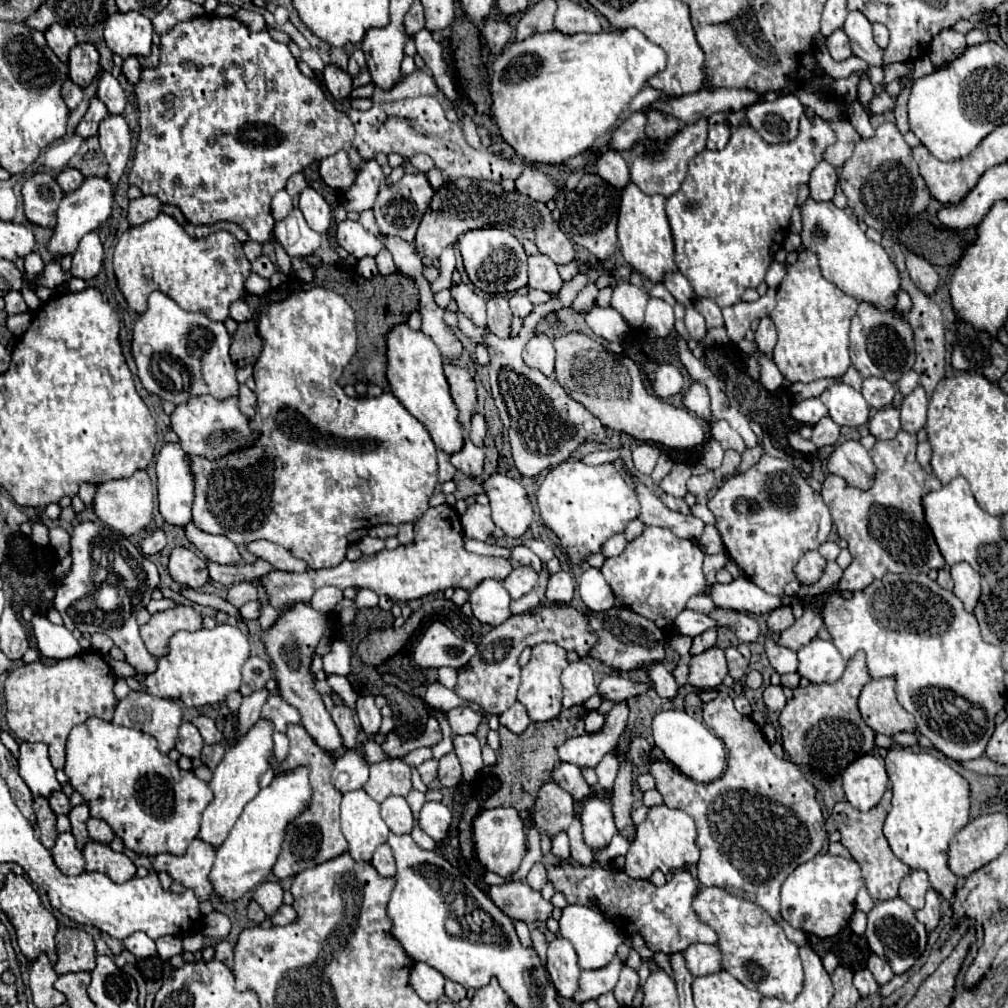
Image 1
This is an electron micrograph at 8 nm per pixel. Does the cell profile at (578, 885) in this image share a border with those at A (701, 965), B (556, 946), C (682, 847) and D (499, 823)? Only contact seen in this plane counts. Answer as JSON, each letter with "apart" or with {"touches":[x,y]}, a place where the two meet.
{"A":{"touches":[699,942]},"B":"apart","C":{"touches":[634,878]},"D":"apart"}

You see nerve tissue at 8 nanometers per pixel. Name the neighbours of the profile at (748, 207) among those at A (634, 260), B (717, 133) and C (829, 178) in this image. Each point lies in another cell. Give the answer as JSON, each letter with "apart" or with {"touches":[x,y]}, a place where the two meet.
{"A":{"touches":[671,235]},"B":{"touches":[724,145]},"C":{"touches":[812,170]}}

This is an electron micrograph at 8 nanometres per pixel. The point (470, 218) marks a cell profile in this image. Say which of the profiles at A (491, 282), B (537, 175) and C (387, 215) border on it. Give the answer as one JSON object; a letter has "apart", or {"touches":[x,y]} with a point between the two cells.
{"A":{"touches":[490,226]},"B":{"touches":[529,197]},"C":{"touches":[422,216]}}

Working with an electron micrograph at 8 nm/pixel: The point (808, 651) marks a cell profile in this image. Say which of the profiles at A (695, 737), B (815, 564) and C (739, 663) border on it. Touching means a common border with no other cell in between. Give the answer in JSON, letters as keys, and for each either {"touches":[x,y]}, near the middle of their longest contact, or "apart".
{"A":"apart","B":"apart","C":"apart"}

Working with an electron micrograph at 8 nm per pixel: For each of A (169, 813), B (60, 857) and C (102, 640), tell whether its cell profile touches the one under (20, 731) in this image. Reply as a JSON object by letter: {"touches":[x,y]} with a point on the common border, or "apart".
{"A":{"touches":[75,726]},"B":"apart","C":{"touches":[97,651]}}

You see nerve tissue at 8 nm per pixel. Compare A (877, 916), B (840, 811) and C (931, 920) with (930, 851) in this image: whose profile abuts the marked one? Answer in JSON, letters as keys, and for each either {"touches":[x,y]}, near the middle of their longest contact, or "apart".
{"A":"apart","B":{"touches":[888,841]},"C":{"touches":[935,891]}}

